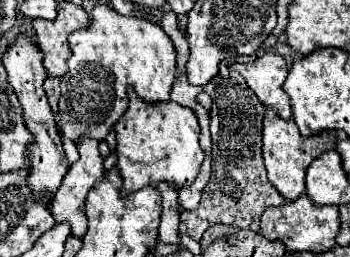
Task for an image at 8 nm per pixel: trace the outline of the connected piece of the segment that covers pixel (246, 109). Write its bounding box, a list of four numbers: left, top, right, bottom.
[180,59,286,241]

